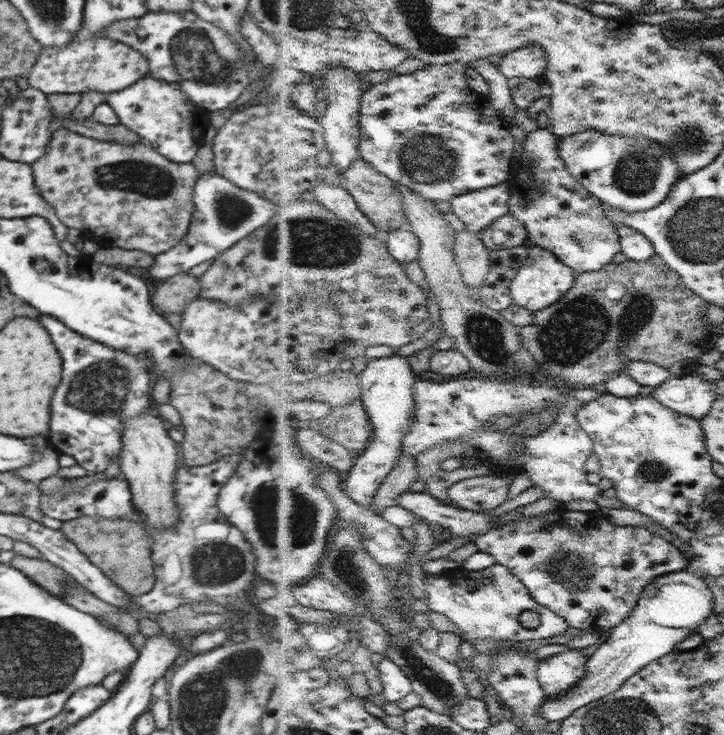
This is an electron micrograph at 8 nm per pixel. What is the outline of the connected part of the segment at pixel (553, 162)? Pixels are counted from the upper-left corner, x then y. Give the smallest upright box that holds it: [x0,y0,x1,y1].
[510,128,623,276]

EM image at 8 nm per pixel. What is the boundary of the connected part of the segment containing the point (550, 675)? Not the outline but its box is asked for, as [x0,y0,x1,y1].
[540,650,589,699]

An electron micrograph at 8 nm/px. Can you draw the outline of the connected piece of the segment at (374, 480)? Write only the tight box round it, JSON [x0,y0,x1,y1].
[344,354,420,507]

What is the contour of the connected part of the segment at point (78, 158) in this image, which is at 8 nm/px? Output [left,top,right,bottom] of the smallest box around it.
[31,127,199,256]

